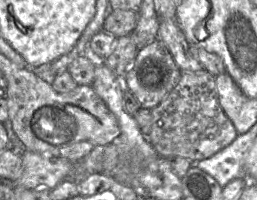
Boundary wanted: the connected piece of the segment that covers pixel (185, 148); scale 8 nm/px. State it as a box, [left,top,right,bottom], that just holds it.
[147,69,238,162]

